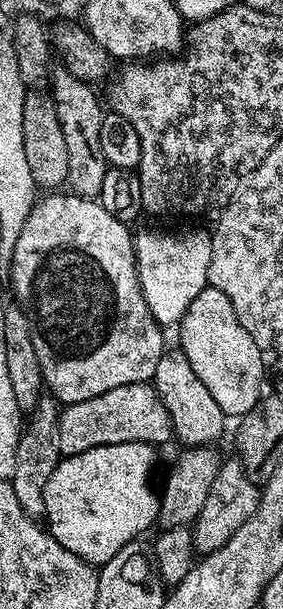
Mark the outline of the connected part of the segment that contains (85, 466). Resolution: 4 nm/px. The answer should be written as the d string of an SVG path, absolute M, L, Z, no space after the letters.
M151 445L98 447L97 449L89 449L84 455L73 455L66 461L59 462L57 469L53 469L53 477L49 481L49 485L45 485L45 525L50 530L54 539L65 549L69 549L69 553L81 557L87 563L102 565L107 562L109 557L113 557L115 551L119 551L125 545L136 542L140 537L143 537L143 534L147 531L147 527L152 526L154 528L157 523L157 506L161 498L156 484L155 487L151 484L151 474L155 471L155 451L156 448Z

